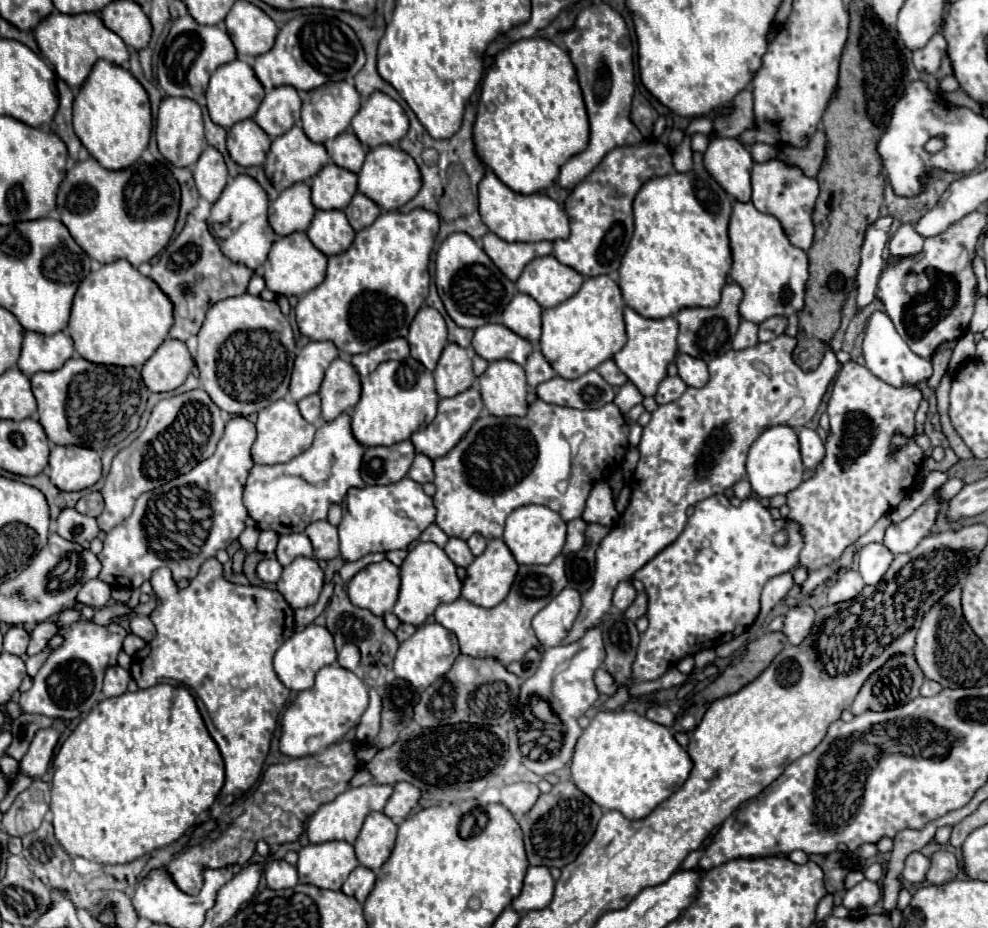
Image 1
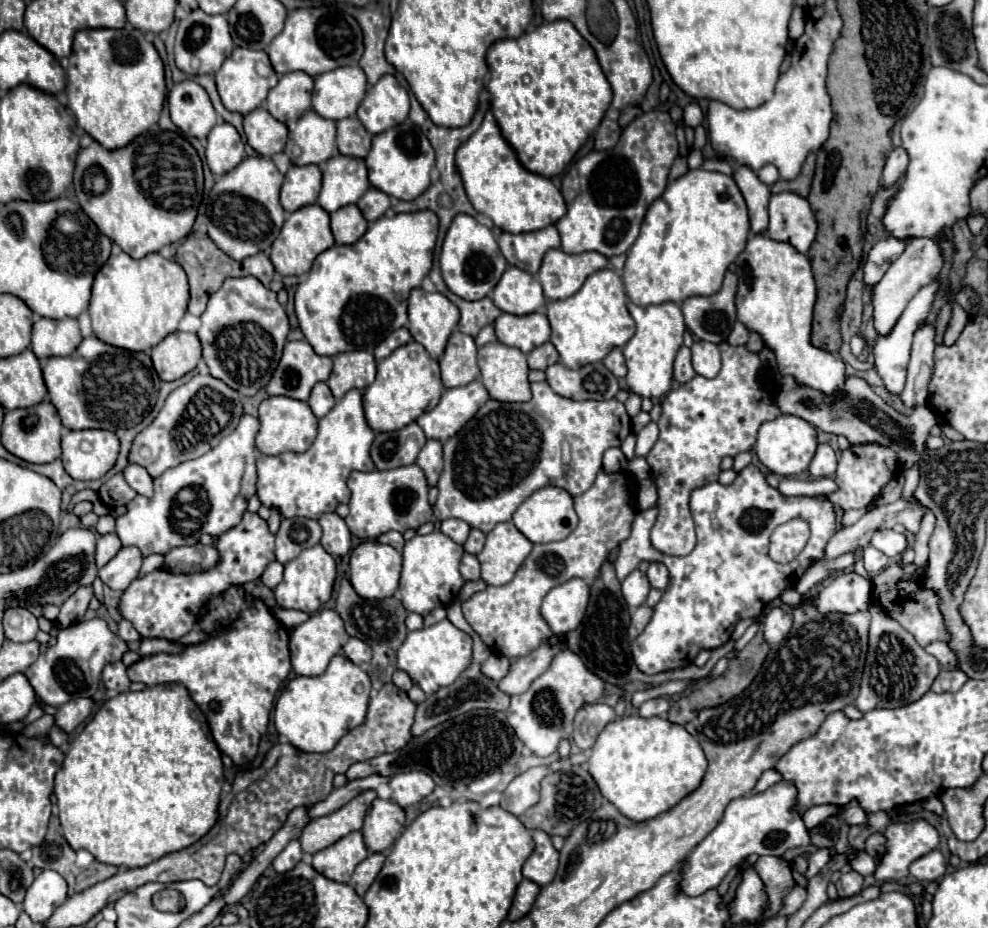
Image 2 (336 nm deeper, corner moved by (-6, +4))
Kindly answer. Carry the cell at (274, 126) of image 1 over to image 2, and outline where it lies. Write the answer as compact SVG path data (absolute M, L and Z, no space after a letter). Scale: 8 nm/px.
M288 72L280 76L278 84L268 92L266 108L276 120L298 120L310 108L314 78L306 72Z

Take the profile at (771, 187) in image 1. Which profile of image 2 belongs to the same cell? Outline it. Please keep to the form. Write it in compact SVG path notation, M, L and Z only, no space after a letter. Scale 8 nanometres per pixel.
M794 192L772 194L770 198L770 226L768 238L788 242L800 254L808 254L816 236L816 218L806 198Z

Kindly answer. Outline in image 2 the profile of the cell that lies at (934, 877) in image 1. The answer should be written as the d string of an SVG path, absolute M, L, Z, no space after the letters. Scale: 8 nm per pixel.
M932 850L932 852L920 856L920 860L914 860L910 864L910 874L918 882L934 882L934 880L942 878L944 872L946 872L946 860L940 850Z

